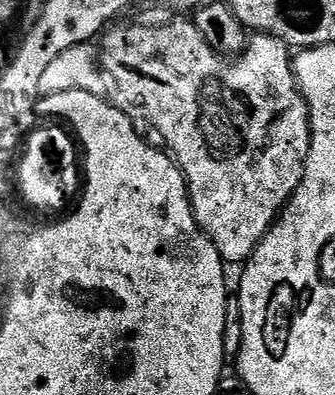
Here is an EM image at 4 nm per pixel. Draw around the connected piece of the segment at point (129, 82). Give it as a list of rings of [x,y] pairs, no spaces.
[[[176,16],[173,22],[165,26],[124,26],[121,30],[109,29],[103,35],[104,47],[98,50],[98,61],[107,77],[116,85],[120,93],[119,101],[125,107],[133,106],[136,109],[137,119],[145,118],[156,129],[156,134],[165,142],[163,145],[170,151],[171,157],[184,174],[184,180],[188,184],[188,199],[192,202],[192,211],[196,217],[196,223],[204,234],[216,246],[220,257],[225,263],[247,263],[252,253],[258,248],[258,244],[266,236],[268,230],[276,223],[286,203],[292,198],[292,193],[298,188],[298,184],[304,175],[304,169],[308,163],[308,153],[312,147],[312,121],[308,115],[308,101],[304,99],[304,93],[296,82],[294,58],[290,53],[287,42],[276,38],[273,34],[256,34],[248,43],[247,50],[236,57],[222,55],[208,43],[206,36],[196,27],[195,21],[188,22],[184,16]]]

